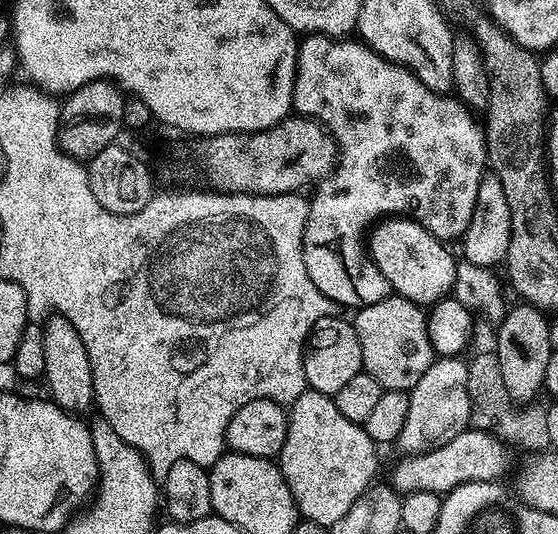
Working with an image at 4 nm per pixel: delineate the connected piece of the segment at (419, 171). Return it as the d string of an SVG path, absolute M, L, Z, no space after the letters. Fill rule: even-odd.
M308 34L299 41L292 107L301 116L309 116L311 120L319 120L327 128L328 132L335 137L338 147L338 167L334 175L327 180L321 180L318 187L313 191L317 192L310 196L308 221L304 231L306 274L310 274L310 282L314 282L314 286L318 286L318 290L326 299L331 300L333 305L345 304L346 307L352 308L351 310L359 310L366 306L374 306L374 302L382 302L390 295L388 281L381 277L378 266L372 263L372 257L368 255L365 245L362 243L362 237L365 235L366 229L373 222L379 221L381 218L414 220L416 223L421 224L431 236L435 236L441 242L449 242L448 240L459 241L463 237L464 231L470 226L470 218L474 214L474 202L478 198L478 182L486 175L488 150L484 147L483 129L479 123L476 125L475 120L472 118L473 113L465 108L459 100L455 98L446 99L448 98L445 95L431 92L408 69L400 67L399 64L391 64L388 60L383 60L379 54L372 51L367 44L359 39L346 38L341 40L328 36Z

